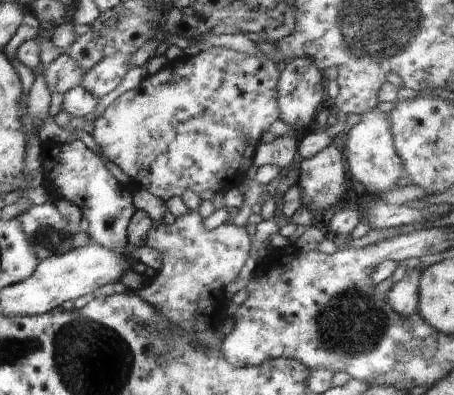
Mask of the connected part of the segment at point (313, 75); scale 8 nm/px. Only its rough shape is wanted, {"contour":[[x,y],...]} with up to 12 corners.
{"contour":[[293,58],[277,86],[280,120],[314,120],[326,82],[310,58]]}

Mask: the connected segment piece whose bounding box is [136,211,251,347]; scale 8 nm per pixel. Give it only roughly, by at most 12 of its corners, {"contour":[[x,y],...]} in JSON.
{"contour":[[198,211],[152,225],[163,265],[136,292],[204,346],[250,255],[246,227]]}

